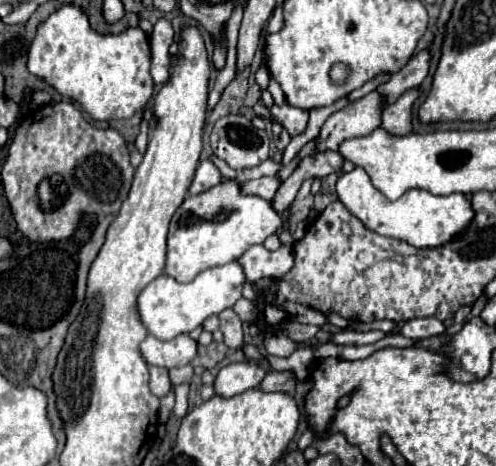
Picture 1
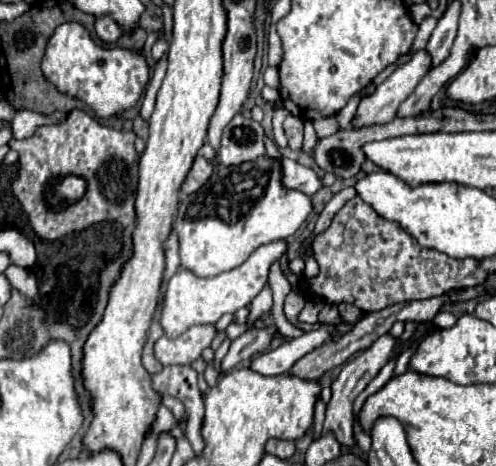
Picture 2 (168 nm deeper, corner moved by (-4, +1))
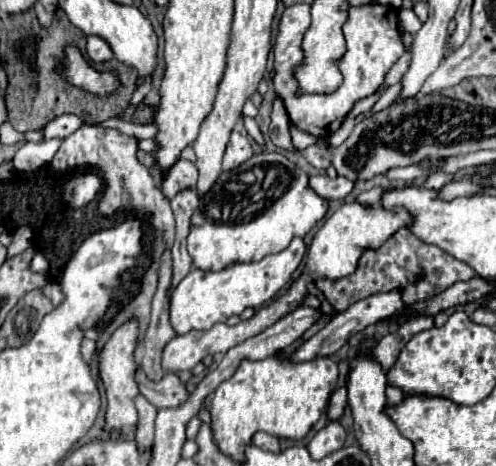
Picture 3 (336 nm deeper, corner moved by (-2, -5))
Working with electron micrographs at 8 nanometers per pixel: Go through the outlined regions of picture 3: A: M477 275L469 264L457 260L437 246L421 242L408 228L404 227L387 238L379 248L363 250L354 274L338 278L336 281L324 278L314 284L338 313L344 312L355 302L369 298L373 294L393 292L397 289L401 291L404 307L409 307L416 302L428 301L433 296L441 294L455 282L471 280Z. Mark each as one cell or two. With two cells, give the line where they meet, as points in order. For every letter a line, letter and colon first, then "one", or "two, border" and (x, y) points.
A: one

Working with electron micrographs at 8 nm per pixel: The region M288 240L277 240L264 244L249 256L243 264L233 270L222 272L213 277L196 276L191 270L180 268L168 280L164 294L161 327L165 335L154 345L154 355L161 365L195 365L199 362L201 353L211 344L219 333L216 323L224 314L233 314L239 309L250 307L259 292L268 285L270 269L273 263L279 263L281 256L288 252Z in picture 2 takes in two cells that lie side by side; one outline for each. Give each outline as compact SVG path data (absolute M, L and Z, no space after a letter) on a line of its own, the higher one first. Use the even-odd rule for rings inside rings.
M286 239L264 244L257 248L243 264L213 277L196 276L191 270L181 267L168 280L164 294L160 324L165 335L175 338L192 326L216 324L224 314L234 315L239 309L250 307L252 300L259 295L265 285L268 285L273 263L279 263L281 256L288 253L287 245Z
M216 324L192 326L180 336L170 338L161 336L154 345L154 355L161 365L195 365L201 353L211 344L219 333Z

